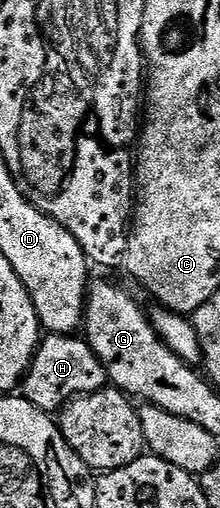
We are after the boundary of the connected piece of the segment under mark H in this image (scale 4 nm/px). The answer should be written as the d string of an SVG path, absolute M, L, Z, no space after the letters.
M45 334L32 359L32 366L24 377L22 395L39 411L56 413L67 407L73 399L104 390L108 382L108 370L83 338Z

